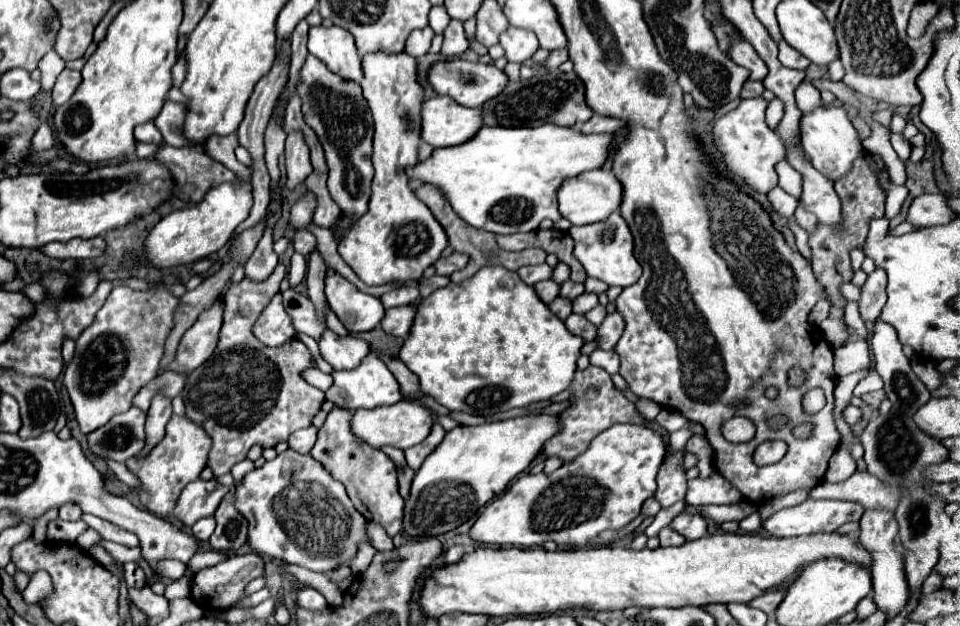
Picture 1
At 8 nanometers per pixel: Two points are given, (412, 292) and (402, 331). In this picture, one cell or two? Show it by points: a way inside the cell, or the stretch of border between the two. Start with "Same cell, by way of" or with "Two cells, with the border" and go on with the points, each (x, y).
Two cells, with the border (385, 309), (391, 309), (394, 307), (401, 307), (404, 305), (412, 304)

